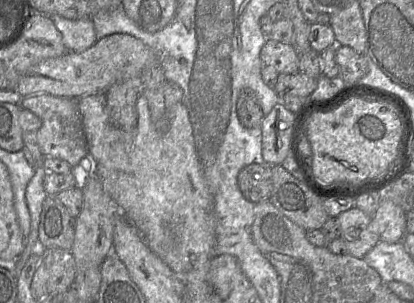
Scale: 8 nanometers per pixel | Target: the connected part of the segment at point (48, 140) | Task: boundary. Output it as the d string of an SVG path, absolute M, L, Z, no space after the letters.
M44 93L23 97L20 103L22 108L34 113L42 121L37 134L38 145L42 154L45 157L65 160L72 168L81 167L82 162L89 158L78 99L57 97Z

